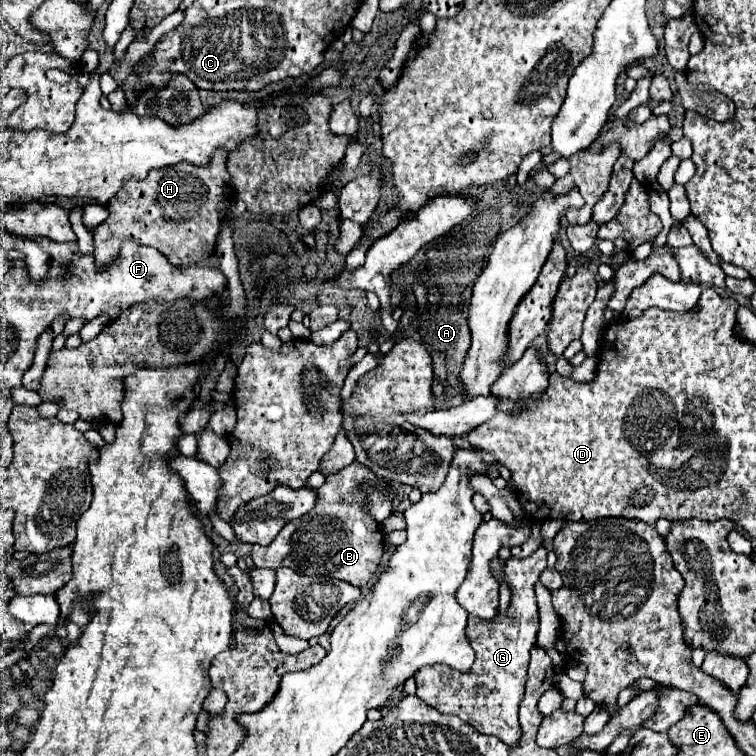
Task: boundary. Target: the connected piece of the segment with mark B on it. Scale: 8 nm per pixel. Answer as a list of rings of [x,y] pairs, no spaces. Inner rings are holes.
[[[358,461],[328,475],[326,483],[318,491],[316,507],[308,515],[296,521],[288,521],[288,525],[280,531],[280,535],[276,535],[276,539],[268,547],[252,547],[250,557],[254,565],[268,569],[290,567],[300,575],[310,577],[332,575],[336,579],[348,581],[354,587],[364,587],[374,577],[382,557],[380,527],[364,509],[364,503],[368,503],[368,499],[364,499],[364,495],[356,495],[356,491],[360,491],[360,485],[368,483],[386,481],[376,477],[368,467],[360,465]],[[352,495],[356,495],[356,499],[352,499]]]

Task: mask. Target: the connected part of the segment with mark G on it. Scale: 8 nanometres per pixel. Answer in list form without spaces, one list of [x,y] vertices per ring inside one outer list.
[[[544,521],[540,527],[542,545],[526,559],[508,559],[500,565],[500,559],[492,561],[492,571],[498,581],[506,579],[512,589],[512,601],[506,613],[498,613],[494,619],[484,621],[480,617],[470,615],[466,635],[476,653],[472,671],[460,673],[450,667],[438,667],[438,671],[424,671],[424,667],[416,673],[416,695],[424,699],[430,707],[440,713],[450,713],[470,723],[482,735],[496,735],[508,745],[516,745],[520,739],[520,723],[518,723],[518,707],[524,697],[526,669],[530,659],[530,649],[536,645],[538,633],[538,609],[534,585],[540,581],[540,571],[546,569],[546,547],[544,543],[554,539],[562,529],[562,521]]]

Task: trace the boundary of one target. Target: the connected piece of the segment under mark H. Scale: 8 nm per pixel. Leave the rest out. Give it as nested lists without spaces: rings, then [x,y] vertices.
[[[220,149],[208,167],[194,167],[190,163],[178,163],[164,169],[152,169],[142,181],[126,181],[124,187],[106,203],[110,211],[108,219],[96,227],[94,235],[94,257],[98,267],[104,267],[120,253],[124,239],[134,239],[140,245],[156,247],[162,255],[168,257],[172,265],[196,265],[208,259],[214,253],[216,235],[220,231],[220,217],[216,205],[220,199],[230,197],[230,175],[226,171],[226,153]]]

